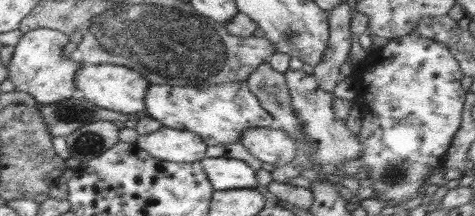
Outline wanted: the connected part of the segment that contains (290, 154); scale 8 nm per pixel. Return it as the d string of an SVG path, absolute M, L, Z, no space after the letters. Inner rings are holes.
M250 127L240 135L242 143L259 161L278 166L294 157L297 142L286 131L273 127Z

